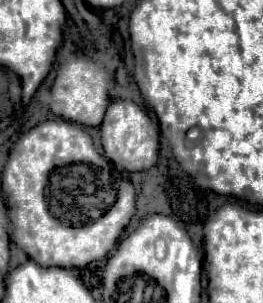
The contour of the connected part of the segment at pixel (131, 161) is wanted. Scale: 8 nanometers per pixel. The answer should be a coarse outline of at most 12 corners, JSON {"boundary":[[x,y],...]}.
{"boundary":[[130,99],[100,125],[104,157],[126,171],[158,161],[158,127]]}

